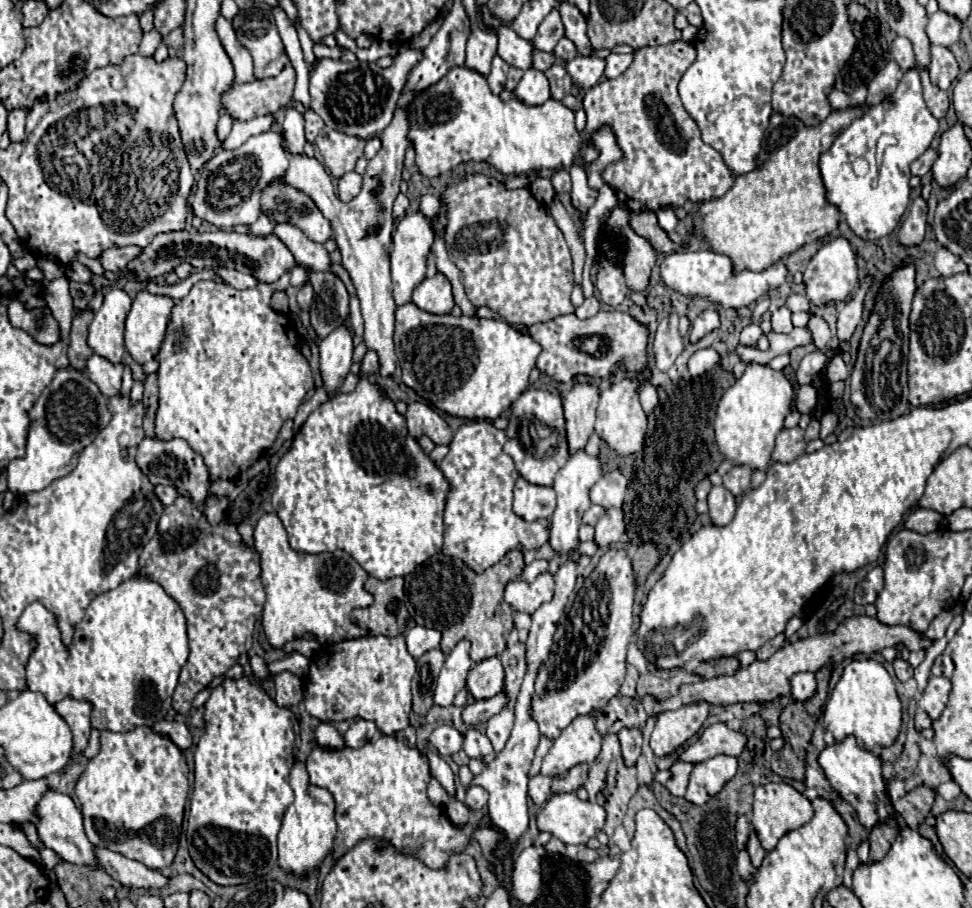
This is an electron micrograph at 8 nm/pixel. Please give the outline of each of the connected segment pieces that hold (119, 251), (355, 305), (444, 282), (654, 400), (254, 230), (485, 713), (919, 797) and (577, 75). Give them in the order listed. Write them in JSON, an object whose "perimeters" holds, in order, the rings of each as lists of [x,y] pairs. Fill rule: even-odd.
{"perimeters":[[[[126,246],[126,248],[110,248],[104,250],[96,260],[102,264],[104,270],[112,270],[112,272],[120,272],[136,254],[140,252],[138,246]]],[[[351,296],[349,302],[350,322],[355,335],[362,336],[364,332],[364,320],[362,317],[360,303],[356,296]]],[[[436,274],[434,278],[426,278],[412,296],[412,302],[430,314],[450,314],[454,306],[452,286],[444,274]]],[[[644,384],[642,390],[644,392],[640,394],[640,404],[642,404],[644,412],[650,414],[655,409],[656,404],[658,404],[658,394],[656,394],[656,388],[652,384]]],[[[260,216],[260,218],[258,218],[256,222],[252,222],[248,228],[250,228],[250,234],[254,234],[254,236],[270,234],[272,228],[274,228],[274,222],[272,222],[270,216]]],[[[498,692],[496,696],[488,698],[488,700],[476,700],[476,702],[470,702],[466,708],[464,708],[464,722],[466,724],[478,724],[478,722],[486,722],[488,718],[492,718],[494,714],[498,714],[502,708],[508,706],[508,696],[504,696],[504,692]]],[[[918,786],[912,792],[908,792],[906,796],[902,796],[900,800],[896,800],[894,808],[900,814],[900,824],[918,828],[924,822],[924,818],[930,814],[934,798],[936,798],[934,790]]],[[[576,56],[565,64],[565,68],[570,72],[574,86],[580,90],[590,90],[602,80],[604,60],[598,56]]]]}

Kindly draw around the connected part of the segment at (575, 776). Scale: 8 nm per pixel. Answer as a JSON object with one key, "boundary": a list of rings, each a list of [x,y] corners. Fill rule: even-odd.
{"boundary":[[[578,764],[568,774],[556,776],[554,782],[552,782],[552,792],[560,794],[560,792],[574,792],[574,790],[578,790],[586,782],[586,772],[588,772],[588,766],[586,764]]]}

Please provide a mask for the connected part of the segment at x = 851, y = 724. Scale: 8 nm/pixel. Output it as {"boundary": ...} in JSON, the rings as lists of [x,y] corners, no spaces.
{"boundary":[[[852,660],[824,708],[824,726],[832,732],[836,742],[854,736],[860,748],[872,750],[874,746],[890,746],[898,738],[902,724],[902,704],[896,694],[894,682],[886,668],[876,660]]]}

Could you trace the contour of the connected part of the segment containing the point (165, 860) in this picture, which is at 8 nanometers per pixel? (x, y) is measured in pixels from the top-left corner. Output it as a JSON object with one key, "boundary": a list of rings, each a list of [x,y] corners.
{"boundary":[[[148,726],[132,732],[100,734],[100,754],[92,758],[76,784],[84,828],[98,848],[118,852],[152,870],[170,866],[188,798],[188,764],[182,750]]]}

